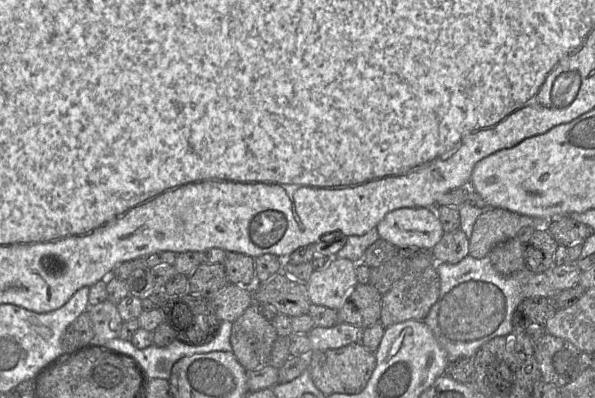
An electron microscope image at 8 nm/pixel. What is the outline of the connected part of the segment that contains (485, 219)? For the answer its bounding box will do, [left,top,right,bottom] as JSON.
[469,208,553,259]

